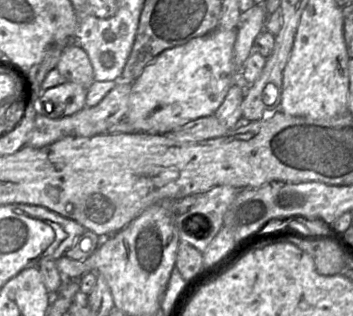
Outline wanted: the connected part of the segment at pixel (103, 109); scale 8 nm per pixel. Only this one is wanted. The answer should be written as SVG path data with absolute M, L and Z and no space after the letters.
M119 80L119 83L99 104L93 107L84 107L82 110L71 116L51 119L43 115L37 115L27 145L35 148L42 148L66 137L87 138L106 133L111 127L121 122L126 116L129 107L131 84L132 83L120 82Z

